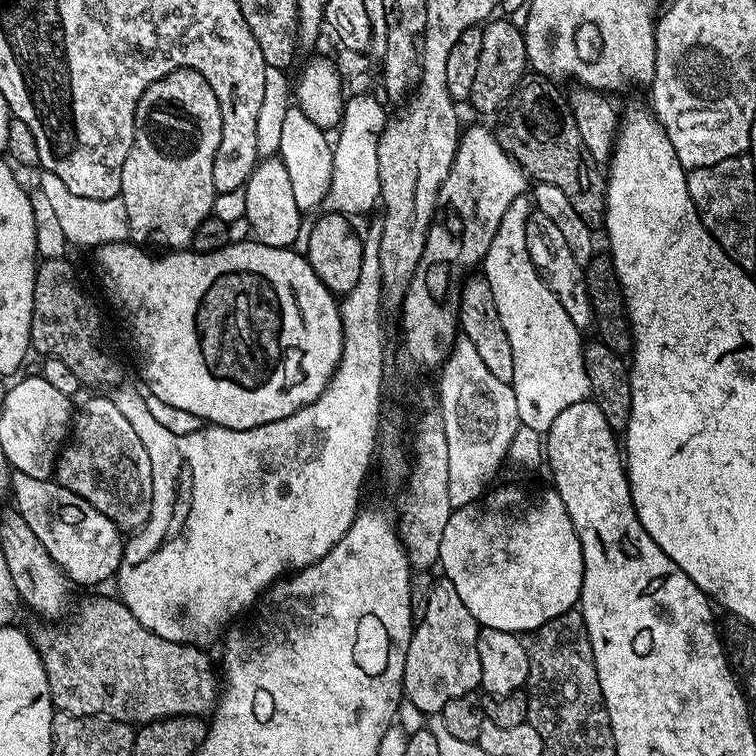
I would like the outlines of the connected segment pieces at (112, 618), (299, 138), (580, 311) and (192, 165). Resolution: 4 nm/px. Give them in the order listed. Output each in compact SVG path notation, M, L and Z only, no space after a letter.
M92 596L80 604L80 620L65 628L40 628L34 632L34 643L42 658L56 712L71 716L99 716L123 724L143 726L171 716L207 717L215 709L222 691L218 668L196 648L195 643L179 644L154 634L118 598Z
M289 106L286 118L282 122L282 138L278 157L286 166L288 177L291 179L291 190L295 201L304 214L315 213L323 205L327 191L330 190L331 174L334 171L333 141L325 129L318 127L299 108Z
M534 210L528 217L526 224L526 246L535 272L565 307L566 314L569 315L574 326L578 326L582 332L591 329L595 323L595 316L589 291L586 290L584 268L574 258L574 254L571 253L570 246L567 245L566 238L559 231L559 227L546 215Z
M176 68L158 78L158 82L151 84L146 94L142 94L136 111L134 146L122 165L119 194L120 201L126 206L131 243L156 250L184 250L191 245L194 230L212 215L216 201L214 154L218 154L218 142L222 142L222 110L218 110L218 98L214 98L210 82L193 68Z

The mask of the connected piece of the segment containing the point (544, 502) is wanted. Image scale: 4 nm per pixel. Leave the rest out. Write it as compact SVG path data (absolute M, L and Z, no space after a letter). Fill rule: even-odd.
M500 488L490 496L481 504L472 503L453 511L442 534L439 567L444 568L443 579L458 590L462 606L470 610L481 628L517 634L532 632L550 622L550 618L558 618L558 614L573 611L579 605L584 581L580 539L570 522L570 514L563 509L562 498L555 491L527 496L520 488Z

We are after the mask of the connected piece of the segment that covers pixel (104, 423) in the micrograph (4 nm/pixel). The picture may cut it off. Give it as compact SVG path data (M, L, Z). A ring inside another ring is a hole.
M92 394L84 405L75 409L72 427L60 456L56 460L54 479L66 490L86 498L94 510L106 514L110 522L114 522L121 533L135 533L150 518L152 505L152 475L150 474L150 458L138 439L137 432L130 427L128 419L121 414L118 406L114 406L111 398L104 394Z

